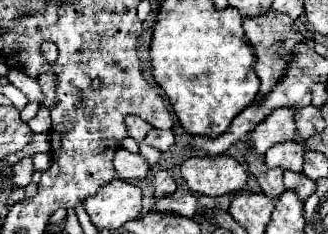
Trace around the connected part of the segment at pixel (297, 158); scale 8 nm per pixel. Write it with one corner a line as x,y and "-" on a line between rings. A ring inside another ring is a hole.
285,141
281,145
273,145
265,153
265,163
269,167
301,171
301,167
303,167
303,153
305,153
303,145
299,145
297,141

